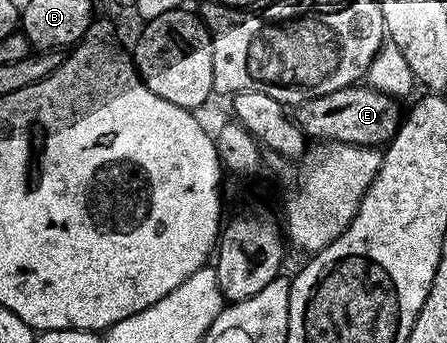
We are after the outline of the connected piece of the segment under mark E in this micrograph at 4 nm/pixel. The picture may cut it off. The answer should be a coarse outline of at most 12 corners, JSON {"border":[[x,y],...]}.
{"border":[[352,85],[294,108],[303,134],[361,149],[391,142],[401,110]]}

